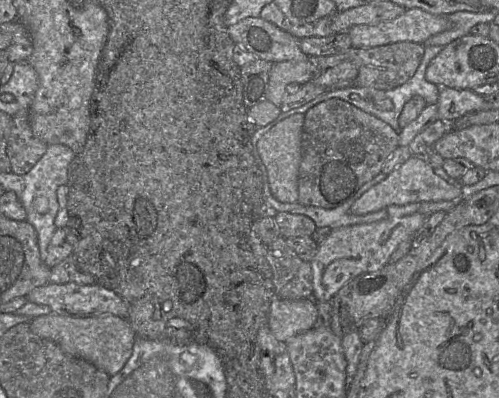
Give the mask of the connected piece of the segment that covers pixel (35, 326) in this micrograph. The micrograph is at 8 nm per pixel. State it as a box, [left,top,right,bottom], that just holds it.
[30,312,136,377]

